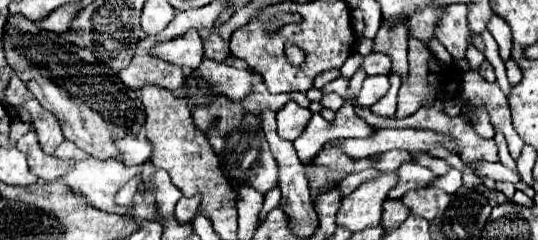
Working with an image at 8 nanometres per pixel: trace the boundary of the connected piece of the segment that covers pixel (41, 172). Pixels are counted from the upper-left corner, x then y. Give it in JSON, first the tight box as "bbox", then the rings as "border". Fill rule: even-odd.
{"bbox":[18,130,74,182],"border":[[[30,130],[26,136],[22,136],[18,140],[18,150],[22,150],[26,154],[30,172],[46,182],[56,182],[74,168],[74,162],[70,162],[70,160],[60,160],[56,156],[44,154],[38,146],[38,138],[36,138],[34,130]]]}

